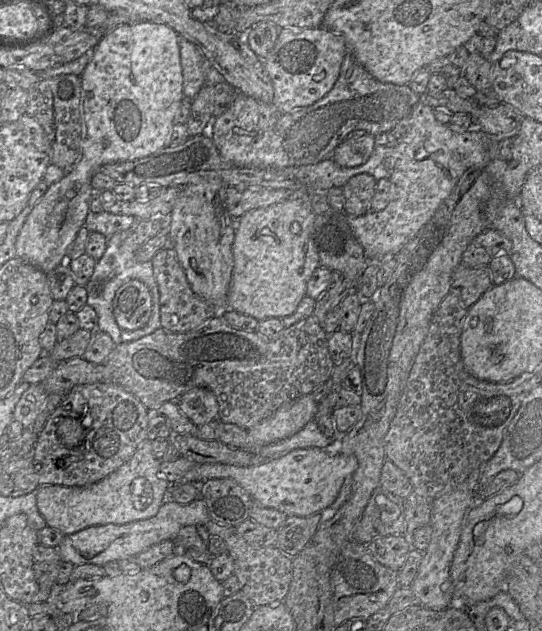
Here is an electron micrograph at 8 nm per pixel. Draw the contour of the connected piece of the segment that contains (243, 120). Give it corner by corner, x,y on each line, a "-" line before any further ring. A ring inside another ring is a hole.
346,52
344,60
341,65
340,74
332,89
320,100
312,105
295,109
291,112
281,112
272,104
265,104
252,97
246,96
242,93
238,93
231,106
220,116
215,117
210,126
210,136
215,144
221,158
237,167
300,167
305,165
311,165
318,163
326,158
332,158
335,149
347,139
348,135
354,130
364,130
368,134
377,136
379,134
388,133
397,125
403,125
406,128
406,133
400,140
397,146
388,147
388,158
384,160
385,167
390,173
389,179
394,184
395,193
394,198
389,204
381,211
370,210
364,215
357,217
348,217
348,222
354,232
355,237
361,243
366,258
370,261
381,261
386,254
397,254
404,245
406,245
411,239
413,239
422,227
429,222
433,217
442,202
451,194
454,190
458,180
463,173
469,168
483,169
488,163
488,153
486,149
486,135
480,129
473,127
464,132
458,132
450,127
450,124
443,124
438,121
434,115
434,108
425,105
421,102
420,95
415,93
408,85
395,85
391,83
383,83
375,79
362,65
360,65
352,53

